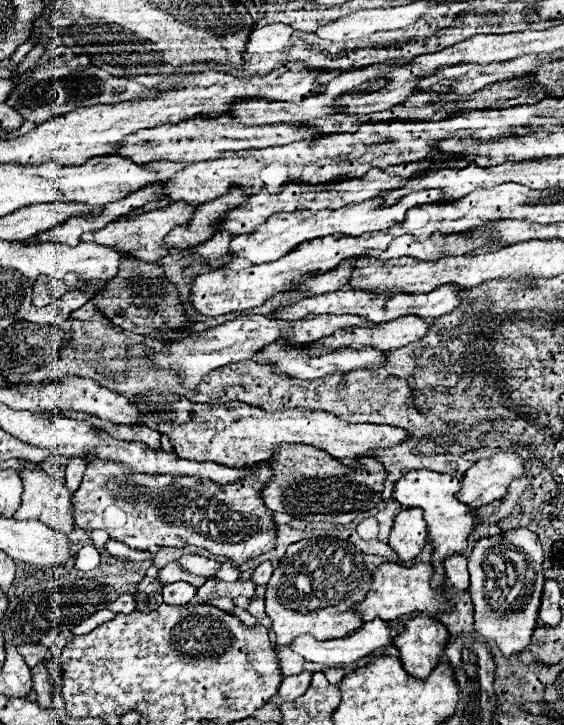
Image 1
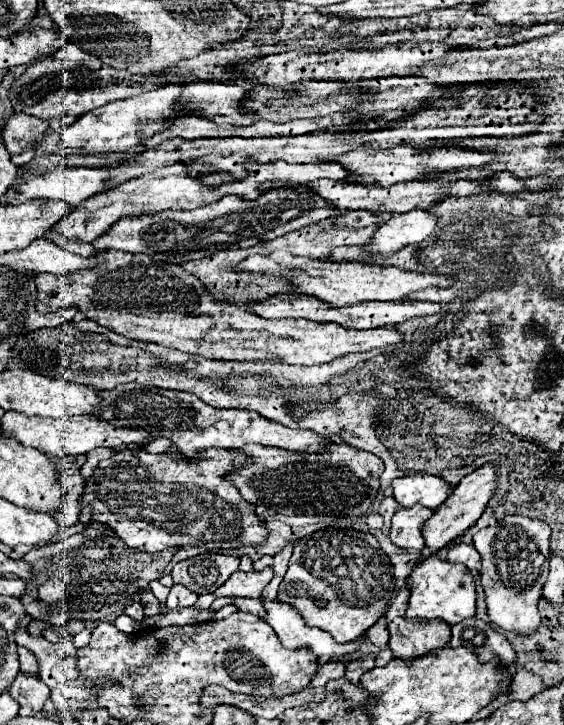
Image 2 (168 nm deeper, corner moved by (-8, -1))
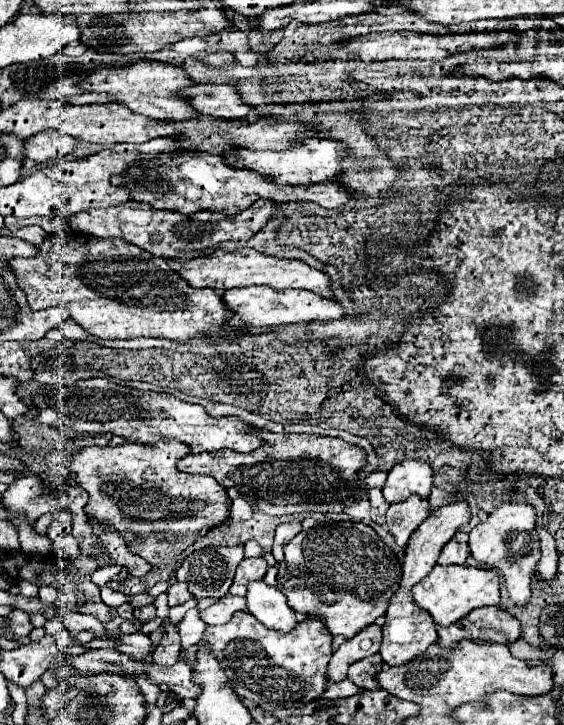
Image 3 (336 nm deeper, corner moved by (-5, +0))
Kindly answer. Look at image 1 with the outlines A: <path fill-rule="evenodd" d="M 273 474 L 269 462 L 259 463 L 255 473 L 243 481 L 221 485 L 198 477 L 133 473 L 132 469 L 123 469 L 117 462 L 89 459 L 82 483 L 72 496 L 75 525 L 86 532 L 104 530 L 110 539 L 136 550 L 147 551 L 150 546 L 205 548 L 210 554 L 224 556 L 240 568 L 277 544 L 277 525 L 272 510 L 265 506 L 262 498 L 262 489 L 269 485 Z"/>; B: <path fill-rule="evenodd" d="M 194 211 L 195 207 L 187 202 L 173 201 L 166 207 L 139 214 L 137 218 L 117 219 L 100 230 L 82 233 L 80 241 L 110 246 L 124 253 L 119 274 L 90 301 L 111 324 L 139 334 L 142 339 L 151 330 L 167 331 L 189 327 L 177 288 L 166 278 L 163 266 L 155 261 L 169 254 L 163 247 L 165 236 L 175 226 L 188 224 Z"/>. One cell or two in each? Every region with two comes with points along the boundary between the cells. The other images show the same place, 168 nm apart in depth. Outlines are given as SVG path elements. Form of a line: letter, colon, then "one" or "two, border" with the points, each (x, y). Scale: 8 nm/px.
A: one
B: two, border (124, 253), (140, 260), (154, 263)

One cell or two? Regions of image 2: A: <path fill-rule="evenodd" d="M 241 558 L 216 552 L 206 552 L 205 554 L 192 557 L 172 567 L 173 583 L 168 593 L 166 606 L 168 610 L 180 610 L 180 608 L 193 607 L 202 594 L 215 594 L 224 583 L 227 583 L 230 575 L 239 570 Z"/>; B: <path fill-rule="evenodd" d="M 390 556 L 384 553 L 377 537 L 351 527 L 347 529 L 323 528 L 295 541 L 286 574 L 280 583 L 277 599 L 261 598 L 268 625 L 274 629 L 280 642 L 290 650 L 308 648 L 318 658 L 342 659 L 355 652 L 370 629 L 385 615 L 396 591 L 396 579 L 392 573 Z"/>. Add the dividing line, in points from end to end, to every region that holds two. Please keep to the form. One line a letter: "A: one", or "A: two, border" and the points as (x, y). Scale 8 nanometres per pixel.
A: two, border (174, 584), (179, 583), (186, 586), (199, 595)
B: two, border (277, 599), (291, 604), (308, 626), (325, 630), (336, 642), (343, 643), (363, 637)

